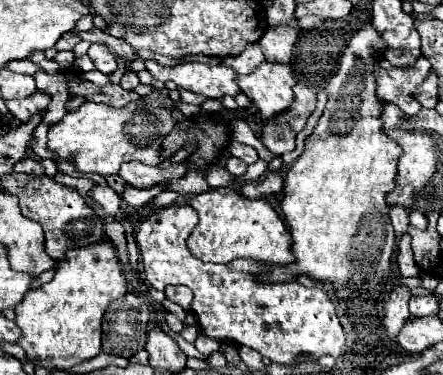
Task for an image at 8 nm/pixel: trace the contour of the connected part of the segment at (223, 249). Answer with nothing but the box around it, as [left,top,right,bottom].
[189,187,293,263]

